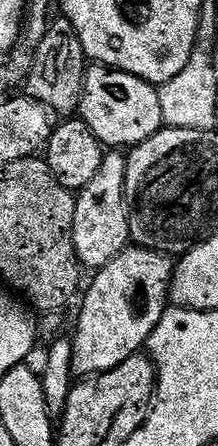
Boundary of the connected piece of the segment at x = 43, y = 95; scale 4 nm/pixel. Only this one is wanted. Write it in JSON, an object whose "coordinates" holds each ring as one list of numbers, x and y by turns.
{"coordinates":[[63,16,50,21,47,32,33,54,33,67,27,79,28,97,49,107,57,116,73,116,81,109,87,59,72,24]]}

